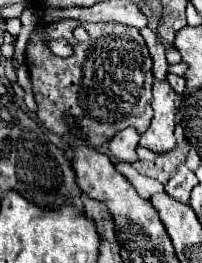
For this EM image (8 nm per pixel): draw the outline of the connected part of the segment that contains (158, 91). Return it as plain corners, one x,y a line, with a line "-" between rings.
154,81
152,87
152,109
154,117
148,131
140,137
140,145
154,153
168,153
176,147
176,93
168,81

